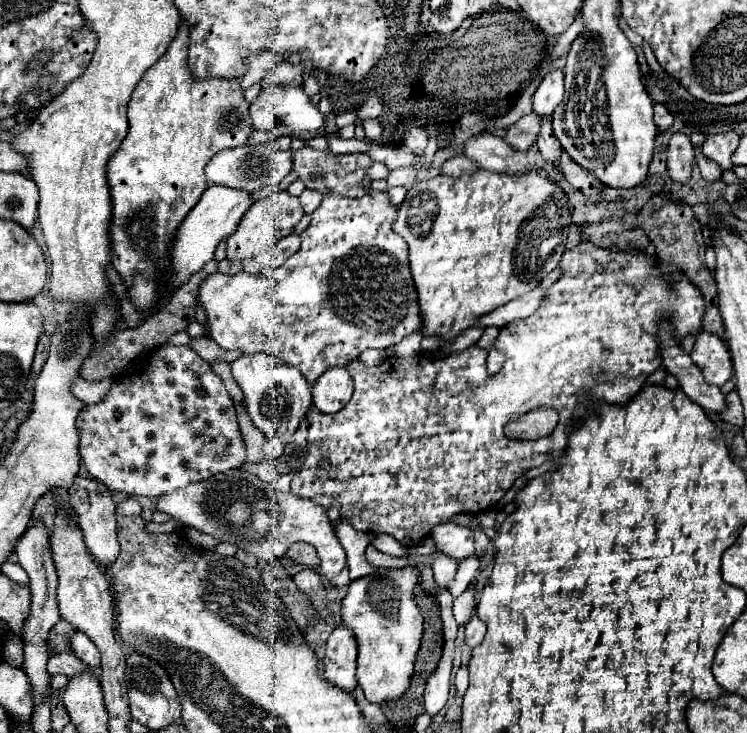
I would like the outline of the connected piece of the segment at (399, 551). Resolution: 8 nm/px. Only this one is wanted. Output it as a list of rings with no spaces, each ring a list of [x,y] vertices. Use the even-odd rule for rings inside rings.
[[[378,534],[378,536],[374,536],[372,538],[372,544],[380,550],[380,552],[384,552],[384,554],[388,554],[388,556],[408,556],[408,548],[404,548],[396,538],[392,538],[392,536],[388,536],[388,534]]]

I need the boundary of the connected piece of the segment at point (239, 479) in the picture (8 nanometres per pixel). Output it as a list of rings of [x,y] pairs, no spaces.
[[[244,468],[216,474],[206,482],[188,484],[168,496],[158,496],[156,510],[170,514],[174,520],[188,528],[210,534],[220,542],[232,542],[248,554],[270,564],[274,562],[274,556],[278,558],[284,554],[290,544],[308,542],[318,550],[320,574],[328,580],[338,576],[348,562],[346,552],[338,542],[326,512],[320,506],[264,486],[256,474],[248,474]]]

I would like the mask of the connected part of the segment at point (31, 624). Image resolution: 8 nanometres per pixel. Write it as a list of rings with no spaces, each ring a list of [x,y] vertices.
[[[36,520],[24,534],[22,538],[16,542],[16,558],[22,564],[22,568],[28,572],[30,578],[30,588],[32,588],[32,612],[30,618],[24,624],[24,672],[28,674],[30,682],[32,682],[32,698],[34,704],[38,704],[42,700],[42,696],[48,692],[48,672],[46,672],[46,662],[48,662],[48,648],[46,648],[46,640],[48,640],[48,632],[54,628],[54,624],[60,620],[58,614],[58,604],[56,604],[56,584],[58,584],[58,576],[56,576],[56,568],[50,556],[50,546],[48,546],[48,530],[40,520]]]

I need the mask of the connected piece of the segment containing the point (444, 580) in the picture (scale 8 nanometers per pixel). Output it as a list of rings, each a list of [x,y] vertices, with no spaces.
[[[436,556],[432,562],[432,570],[434,570],[434,580],[438,586],[448,588],[448,584],[454,580],[458,564],[456,560],[448,558],[448,556]]]

